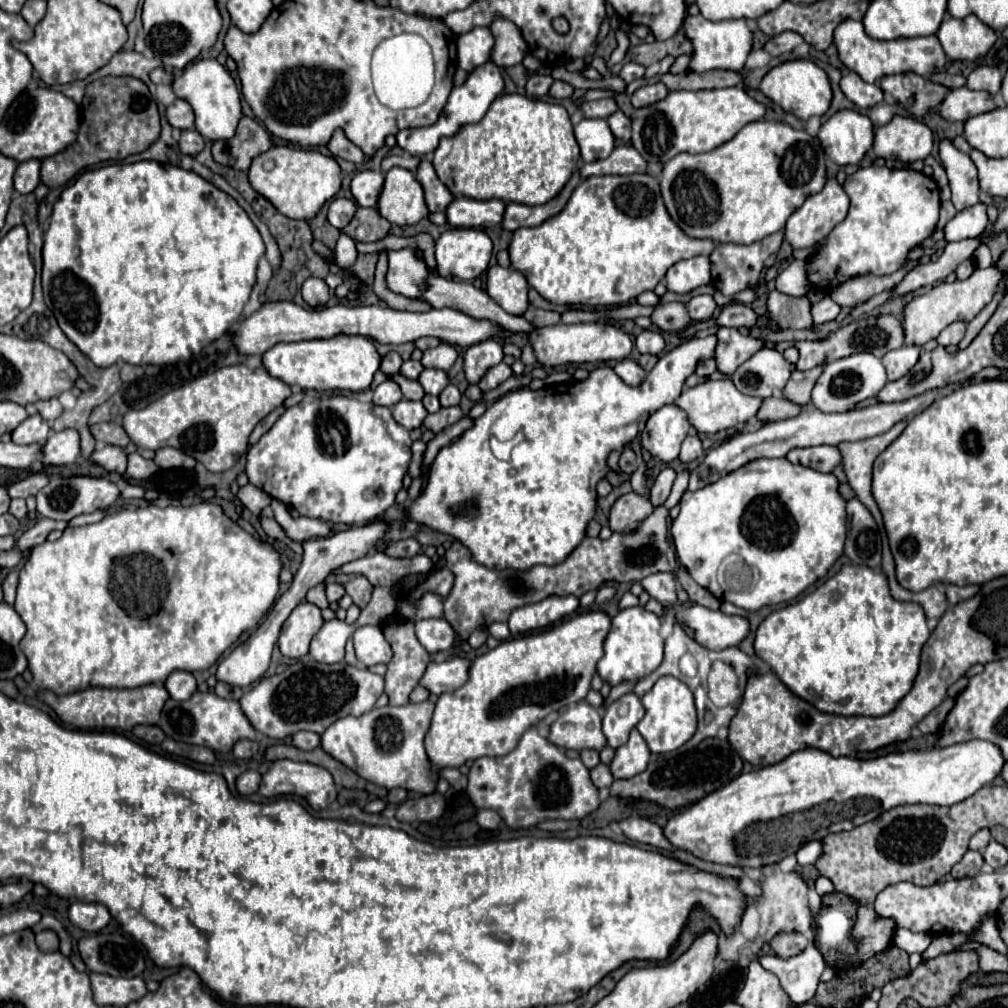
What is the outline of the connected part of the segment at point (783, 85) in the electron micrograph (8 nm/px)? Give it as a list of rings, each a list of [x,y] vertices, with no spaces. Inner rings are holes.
[[[788,60],[772,68],[760,82],[760,90],[766,98],[776,102],[782,110],[794,114],[800,120],[808,120],[810,116],[822,116],[828,112],[832,102],[832,88],[826,72],[810,60]]]

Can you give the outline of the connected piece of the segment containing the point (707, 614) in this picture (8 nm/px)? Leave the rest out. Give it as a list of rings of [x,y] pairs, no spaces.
[[[678,604],[674,616],[678,622],[688,624],[696,634],[696,642],[706,646],[708,650],[738,646],[750,634],[750,622],[746,618],[714,612],[700,604],[694,604],[690,608]]]

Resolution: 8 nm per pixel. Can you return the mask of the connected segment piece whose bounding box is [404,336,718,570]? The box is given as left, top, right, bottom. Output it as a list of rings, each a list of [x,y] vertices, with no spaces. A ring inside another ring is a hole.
[[[716,336],[696,338],[680,344],[678,348],[660,356],[658,364],[648,372],[640,386],[628,386],[610,366],[598,366],[582,382],[556,384],[540,390],[518,388],[504,394],[490,408],[486,408],[478,420],[474,420],[472,428],[438,452],[430,466],[426,488],[422,488],[418,498],[406,506],[404,516],[416,524],[456,538],[472,552],[478,564],[488,568],[526,570],[536,564],[560,564],[586,538],[588,524],[596,516],[596,486],[610,472],[608,456],[614,450],[624,450],[630,446],[644,430],[644,424],[652,412],[664,404],[676,402],[686,386],[686,378],[696,372],[698,364],[714,358],[716,344]],[[518,430],[524,430],[526,442],[512,450],[510,462],[498,460],[490,450],[490,438],[510,438]]]

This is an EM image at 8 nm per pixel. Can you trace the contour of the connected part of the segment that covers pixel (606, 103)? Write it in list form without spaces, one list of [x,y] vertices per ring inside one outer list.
[[[602,98],[592,102],[582,102],[580,108],[586,118],[608,118],[616,110],[616,102],[614,98]]]

